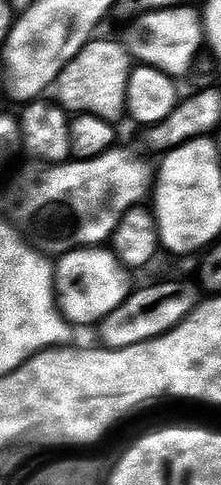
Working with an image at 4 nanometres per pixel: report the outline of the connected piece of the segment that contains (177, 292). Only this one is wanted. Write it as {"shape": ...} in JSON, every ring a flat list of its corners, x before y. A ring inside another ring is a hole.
{"shape":[[161,282,158,286,145,286,142,290,134,289,126,302,119,304,115,312,111,312,100,322,100,345,111,350,122,350,131,348,131,344,143,344,160,334,166,334,197,307,198,287,194,286,189,282]]}

